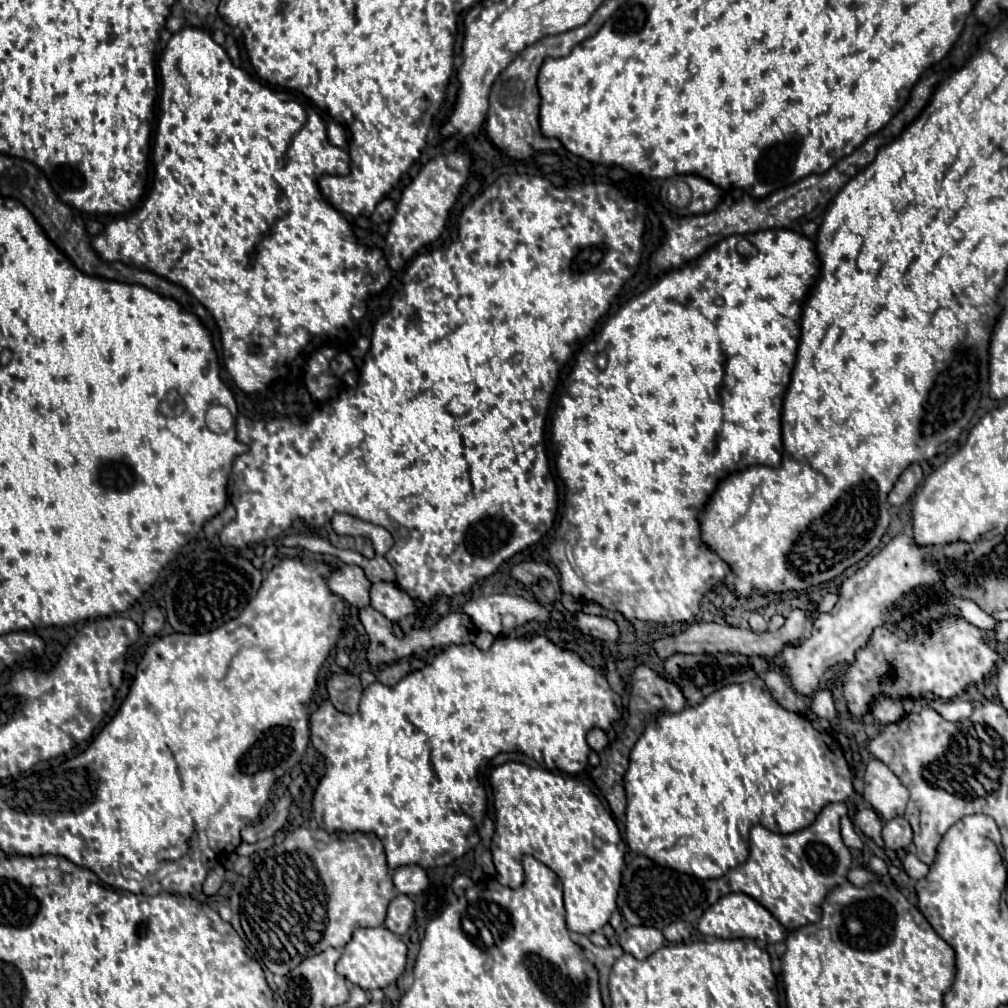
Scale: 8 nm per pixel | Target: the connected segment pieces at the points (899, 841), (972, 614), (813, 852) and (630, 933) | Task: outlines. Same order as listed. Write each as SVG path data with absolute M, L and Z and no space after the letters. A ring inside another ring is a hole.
M895 817L895 819L887 821L883 825L883 841L887 847L891 847L895 851L909 847L913 841L913 831L911 831L909 821L903 817Z
M951 597L951 601L957 605L957 609L963 613L963 617L969 621L969 623L973 623L973 625L977 625L977 627L981 627L981 629L995 629L995 625L997 625L997 621L991 617L991 615L987 615L985 611L981 611L975 603L971 603L971 601L967 601L967 599L955 599L955 597Z
M829 803L817 815L815 823L793 835L777 835L761 825L753 827L749 837L749 857L733 869L733 885L759 901L787 931L817 923L821 919L821 901L829 889L845 881L851 865L851 853L839 833L839 819L843 813L847 813L845 803ZM775 889L783 889L783 895L769 895Z
M627 927L619 935L619 945L624 952L632 954L639 960L644 960L659 947L663 947L663 933L655 927Z

